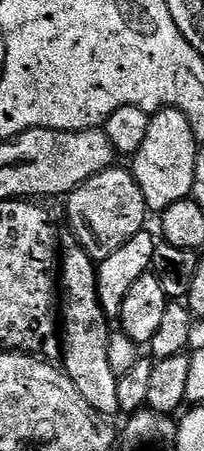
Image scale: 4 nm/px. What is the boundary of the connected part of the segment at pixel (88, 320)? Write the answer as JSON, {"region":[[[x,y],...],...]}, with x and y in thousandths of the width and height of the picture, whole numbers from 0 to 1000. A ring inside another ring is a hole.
{"region":[[[309,543],[294,554],[294,741],[304,732],[309,803],[294,812],[343,836],[353,851],[392,869],[392,878],[412,878],[431,896],[451,896],[471,916],[544,922],[539,918],[583,916],[569,887],[578,836],[549,825],[549,816],[529,816],[529,754],[549,732],[520,721],[529,721],[529,707],[480,663],[480,592],[466,574],[446,572],[441,561],[392,543]]]}

